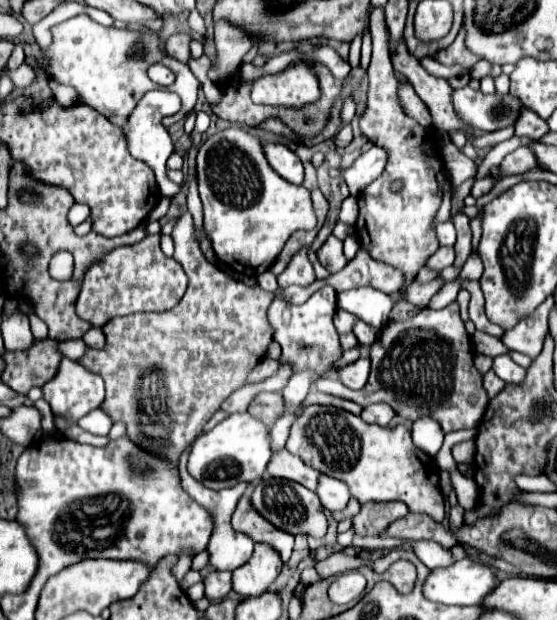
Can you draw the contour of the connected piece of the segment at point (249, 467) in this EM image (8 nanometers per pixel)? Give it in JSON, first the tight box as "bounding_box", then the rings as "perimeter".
{"bounding_box":[187,413,271,491],"perimeter":[[[235,413],[217,423],[211,431],[201,433],[189,451],[187,469],[189,473],[209,489],[219,491],[221,487],[233,487],[239,481],[255,481],[263,475],[271,457],[271,439],[267,425],[249,413]]]}

